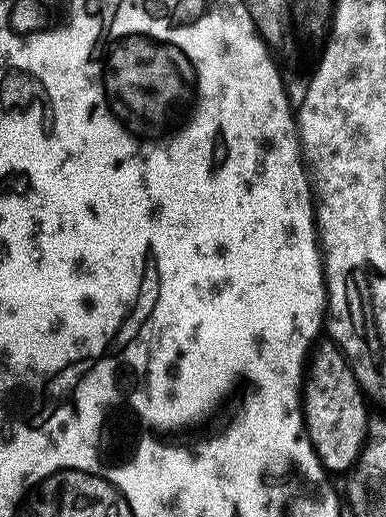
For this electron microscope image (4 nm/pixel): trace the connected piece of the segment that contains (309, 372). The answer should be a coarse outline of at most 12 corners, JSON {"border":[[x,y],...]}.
{"border":[[329,338],[304,364],[304,434],[327,473],[366,437],[367,401]]}

